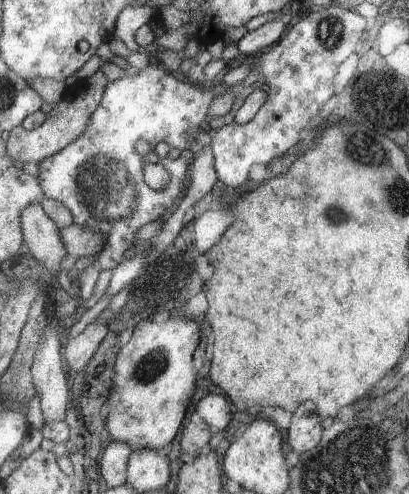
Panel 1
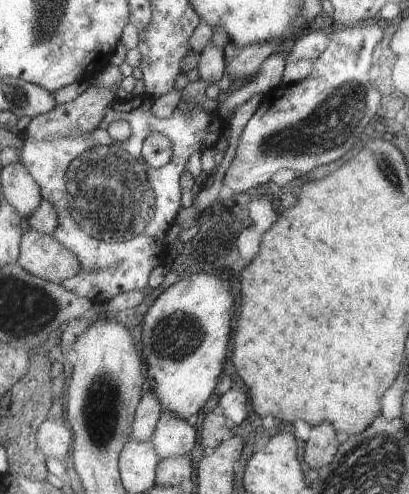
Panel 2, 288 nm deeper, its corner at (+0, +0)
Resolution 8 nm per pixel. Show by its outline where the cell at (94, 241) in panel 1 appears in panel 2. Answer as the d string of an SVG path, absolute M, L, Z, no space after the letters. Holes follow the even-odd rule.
M31 230L23 236L19 264L35 276L57 284L63 284L83 270L79 258L69 246L61 244L55 236L41 234L37 230Z

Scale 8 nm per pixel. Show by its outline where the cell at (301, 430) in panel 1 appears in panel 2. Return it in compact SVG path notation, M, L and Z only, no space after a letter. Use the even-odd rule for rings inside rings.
M319 422L317 426L311 428L311 436L305 442L303 458L309 468L319 470L321 466L333 462L337 450L339 450L339 438L335 426L331 422Z

